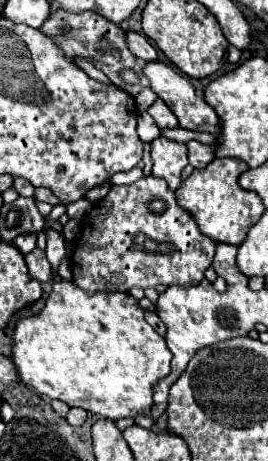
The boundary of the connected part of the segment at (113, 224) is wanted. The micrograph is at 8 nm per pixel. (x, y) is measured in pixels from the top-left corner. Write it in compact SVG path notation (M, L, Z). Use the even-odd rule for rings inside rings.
M148 176L148 178L136 180L134 184L128 184L128 186L112 186L110 192L108 192L100 202L96 202L96 204L92 206L90 214L84 216L84 220L82 220L82 236L80 236L80 240L76 242L74 252L72 252L72 258L70 258L70 262L72 262L72 274L74 274L72 282L74 282L76 286L88 290L88 292L98 292L98 290L104 290L104 292L114 292L114 290L128 292L132 286L154 288L154 286L158 286L158 284L164 284L164 286L174 286L174 284L178 284L178 286L192 286L192 284L196 284L196 282L200 282L200 278L204 278L204 270L210 268L212 258L214 258L214 248L216 248L216 242L210 240L208 236L204 236L204 234L198 230L196 222L192 220L192 216L190 216L184 208L178 206L176 196L174 196L174 192L168 188L168 184L164 184L164 180L160 180L160 178L156 178L156 176Z

